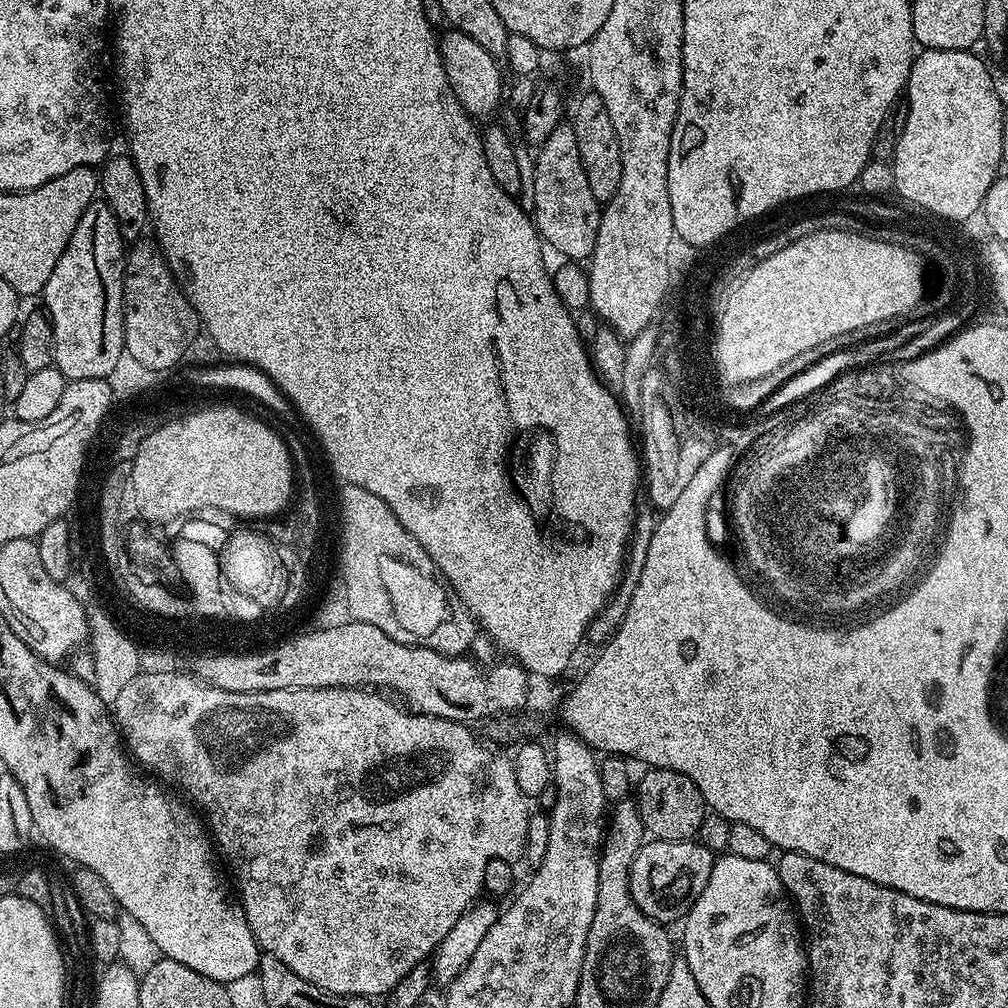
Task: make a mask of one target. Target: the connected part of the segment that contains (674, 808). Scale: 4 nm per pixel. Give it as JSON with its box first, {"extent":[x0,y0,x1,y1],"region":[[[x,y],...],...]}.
{"extent":[634,768,706,840],"region":[[[648,768],[634,788],[634,801],[644,823],[645,833],[657,840],[690,840],[702,826],[706,805],[698,786],[682,774],[665,768]]]}

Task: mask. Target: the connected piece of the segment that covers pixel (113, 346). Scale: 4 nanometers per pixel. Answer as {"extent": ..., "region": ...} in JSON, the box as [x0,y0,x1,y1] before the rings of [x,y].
{"extent":[42,198,126,380],"region":[[[102,198],[93,200],[90,206],[86,206],[86,214],[78,218],[78,226],[74,226],[74,234],[62,250],[62,258],[58,258],[58,266],[54,266],[54,274],[50,274],[50,282],[46,282],[42,293],[42,307],[48,314],[48,320],[52,324],[52,359],[54,366],[64,379],[69,380],[102,380],[111,377],[117,371],[120,364],[120,355],[125,355],[124,346],[124,257],[126,255],[126,242],[120,233],[118,218],[114,218],[114,210],[110,210],[108,203]]]}

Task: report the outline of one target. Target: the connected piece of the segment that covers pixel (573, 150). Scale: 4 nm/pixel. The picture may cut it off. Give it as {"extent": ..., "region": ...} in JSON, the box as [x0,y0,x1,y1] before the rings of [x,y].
{"extent":[530,122,603,262],"region":[[[561,122],[537,149],[534,178],[530,180],[534,210],[533,225],[537,235],[565,259],[582,262],[589,259],[597,245],[603,212],[601,201],[594,198],[578,150],[577,134],[571,123]]]}

